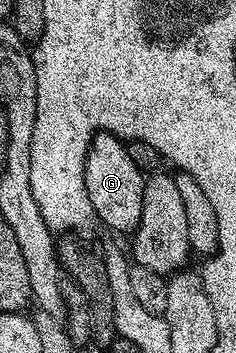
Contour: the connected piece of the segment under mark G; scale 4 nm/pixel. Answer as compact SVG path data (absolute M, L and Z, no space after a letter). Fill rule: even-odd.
M99 131L89 142L85 158L85 188L91 197L93 214L113 231L132 233L143 217L143 189L146 176L131 161L126 144L108 131Z

